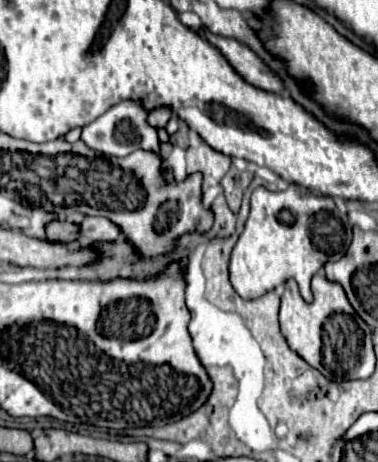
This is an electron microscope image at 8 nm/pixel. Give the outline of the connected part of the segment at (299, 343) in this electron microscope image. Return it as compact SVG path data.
M318 272L312 278L312 294L314 294L314 302L308 304L300 296L296 282L294 280L286 282L286 290L282 296L282 306L280 306L280 332L286 340L286 344L290 344L292 352L296 352L306 364L310 364L312 368L316 368L328 376L326 368L320 364L322 362L322 352L320 352L320 348L322 348L322 324L330 314L354 312L354 308L350 306L342 286L338 286L336 282L330 282L326 276L322 276L322 272Z

